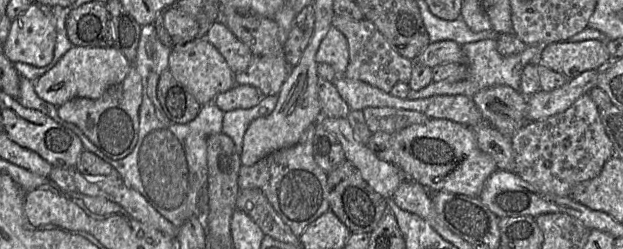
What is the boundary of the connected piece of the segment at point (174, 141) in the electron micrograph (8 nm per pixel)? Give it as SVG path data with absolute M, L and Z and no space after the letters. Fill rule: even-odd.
M154 24L142 26L141 36L137 47L137 55L133 62L133 66L141 76L143 87L142 102L139 109L138 139L133 151L122 159L111 158L104 154L84 135L78 126L60 118L57 112L57 107L38 97L34 90L34 82L29 79L24 77L20 78L20 89L17 100L22 106L41 111L59 125L75 133L80 138L85 150L109 163L117 171L118 176L128 188L132 188L139 192L161 216L179 229L190 217L201 215L203 191L207 188L207 137L211 134L223 132L233 140L237 152L241 154L243 149L243 138L250 123L257 118L271 114L276 107L278 95L264 96L260 102L252 108L235 109L227 112L223 112L218 106L211 102L202 105L199 114L192 121L185 124L175 123L166 117L157 98L158 80L161 73L168 69L170 52L171 48L164 45L159 40Z

